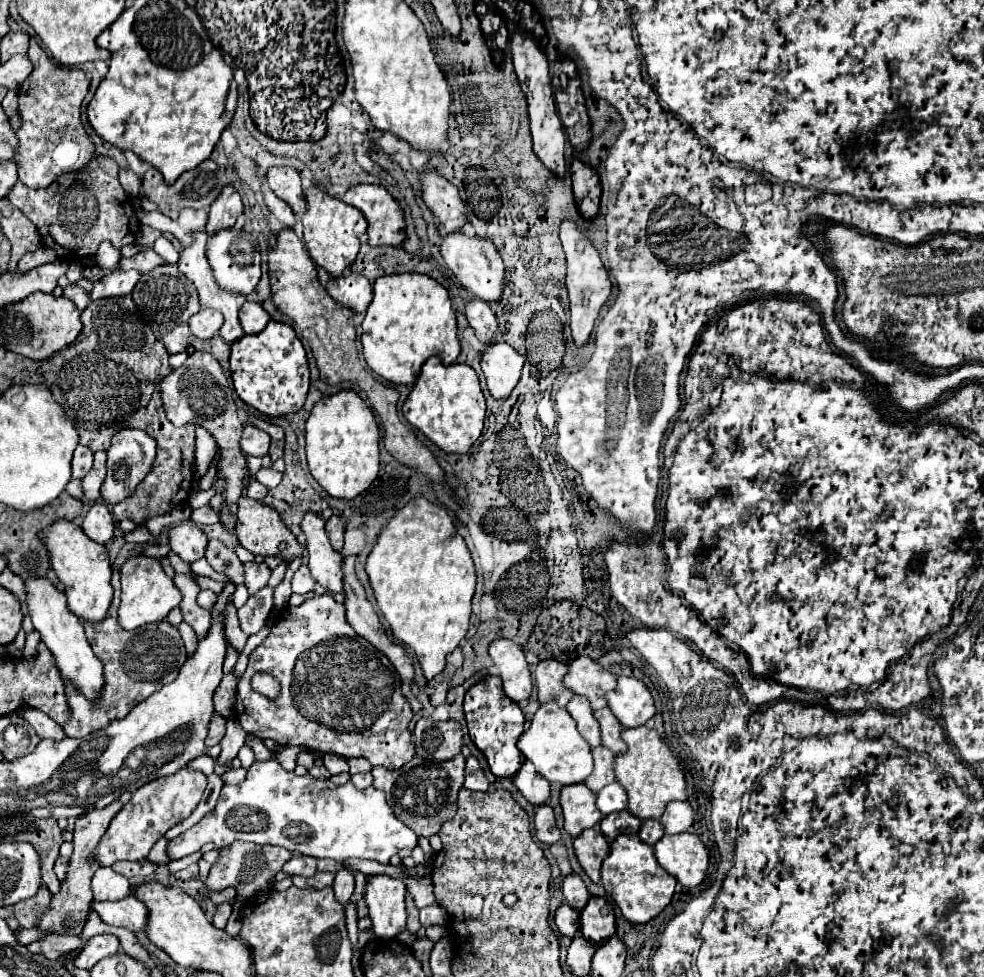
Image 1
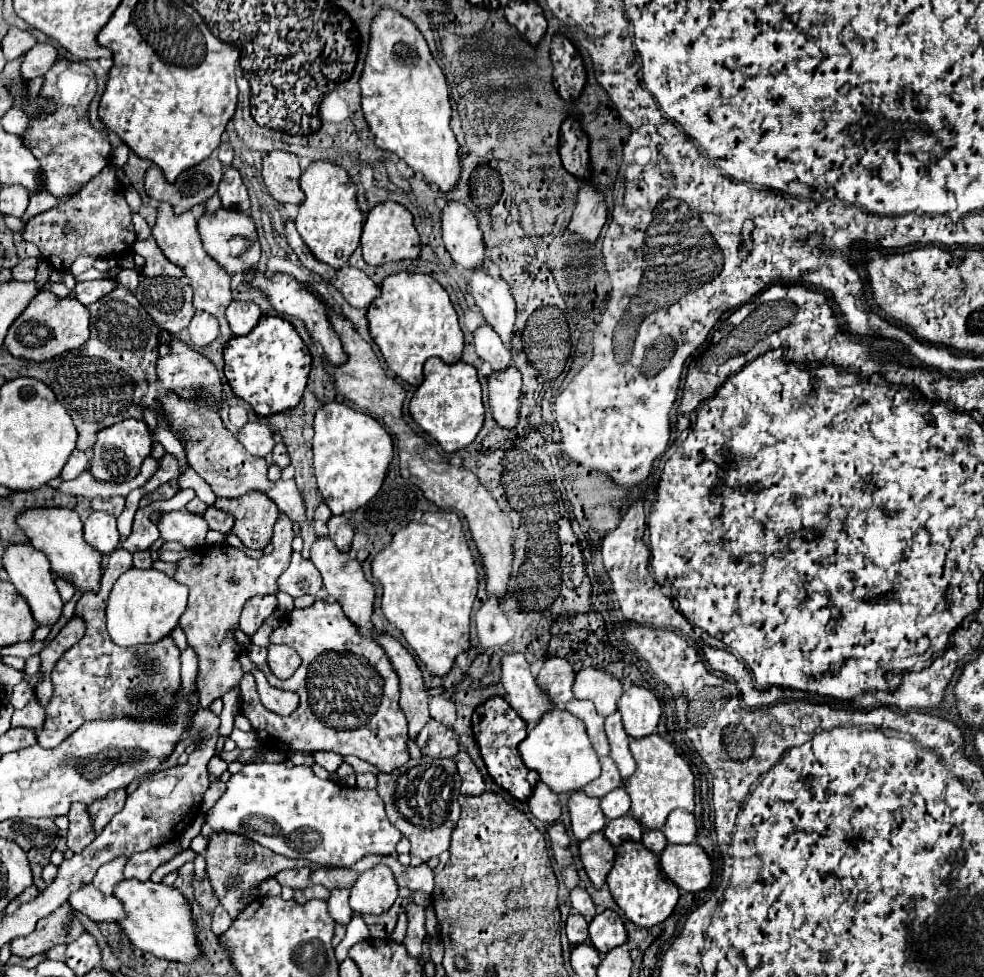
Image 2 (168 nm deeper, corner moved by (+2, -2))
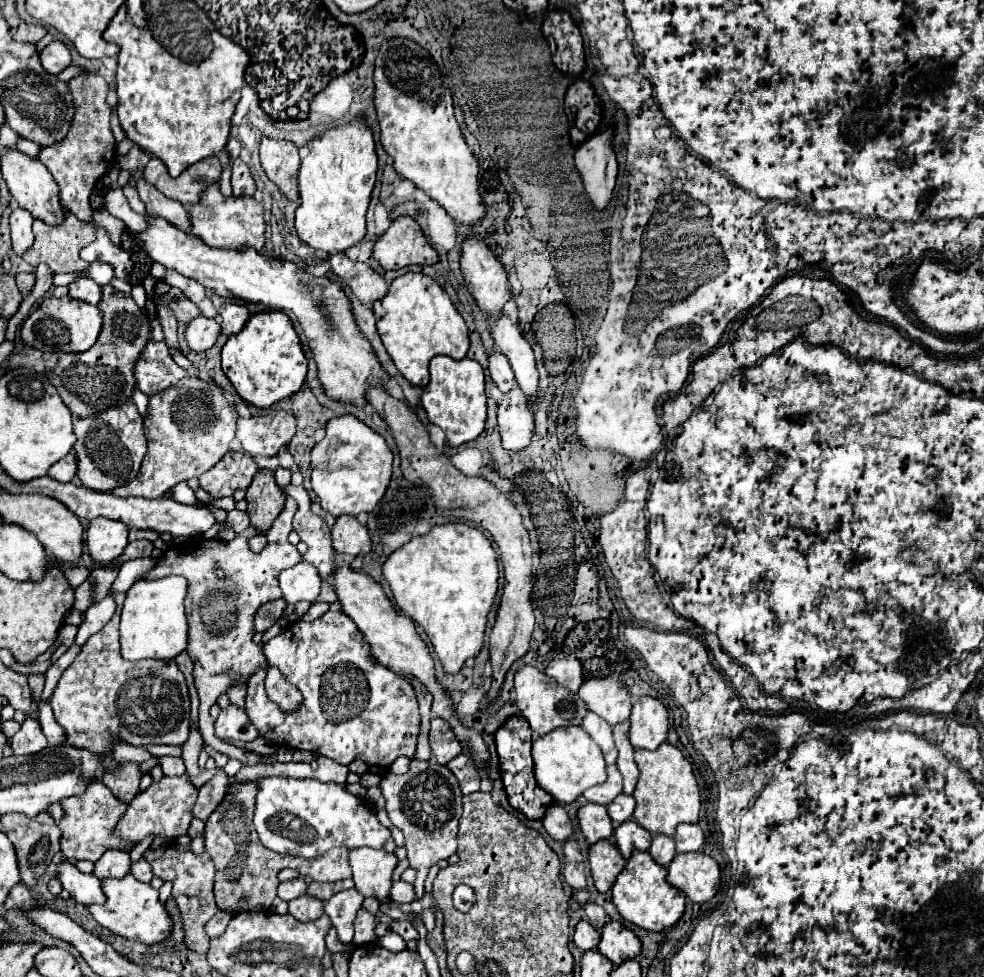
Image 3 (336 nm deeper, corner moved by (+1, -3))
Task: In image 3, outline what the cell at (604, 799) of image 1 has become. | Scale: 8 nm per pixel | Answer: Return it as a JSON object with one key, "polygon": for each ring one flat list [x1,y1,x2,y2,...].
{"polygon":[[618,794,618,798,608,804,608,814,610,814,614,826,618,826,618,824,626,822,628,818,632,818,632,812,634,812,634,796]]}

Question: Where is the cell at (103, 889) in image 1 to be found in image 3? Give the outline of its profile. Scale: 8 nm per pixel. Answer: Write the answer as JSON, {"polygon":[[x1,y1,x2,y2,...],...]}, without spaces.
{"polygon":[[110,848,102,854,102,858,94,866,94,876,100,880,106,878,124,878,130,872,130,854,126,850]]}

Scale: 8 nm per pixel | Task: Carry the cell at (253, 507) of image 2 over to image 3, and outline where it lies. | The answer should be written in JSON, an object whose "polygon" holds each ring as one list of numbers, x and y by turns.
{"polygon":[[258,470,246,492,246,512,250,516,250,526,258,532,266,532,284,508,284,500,286,498,274,480,274,472]]}

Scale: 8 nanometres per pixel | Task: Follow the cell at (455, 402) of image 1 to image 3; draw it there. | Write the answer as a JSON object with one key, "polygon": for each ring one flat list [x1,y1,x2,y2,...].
{"polygon":[[434,356,430,362,430,382,424,388,420,402,428,414,428,420,444,430,450,448,458,448,460,444,474,440,486,424,486,394,482,366,470,358,452,360,448,356]]}

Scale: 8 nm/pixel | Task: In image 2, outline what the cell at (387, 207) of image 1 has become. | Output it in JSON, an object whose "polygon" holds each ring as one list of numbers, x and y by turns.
{"polygon":[[391,201,373,207,367,213,367,221,363,225,361,247,363,247,363,259,369,265,385,265,389,261,399,261,399,259,419,259,421,239,417,229,413,227,413,215,403,205]]}

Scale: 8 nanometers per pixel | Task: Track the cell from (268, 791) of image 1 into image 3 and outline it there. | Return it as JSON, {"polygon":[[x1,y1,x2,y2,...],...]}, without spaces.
{"polygon":[[264,776,256,780,256,804,254,804,254,828,260,836,260,842,280,854,300,856,306,860,314,860,324,856,328,850,346,846,354,848,376,848,382,850,384,844,392,838,392,832,380,824,376,818,376,810,360,796,346,792,342,784,336,782,320,782,314,778,288,778,288,776]]}

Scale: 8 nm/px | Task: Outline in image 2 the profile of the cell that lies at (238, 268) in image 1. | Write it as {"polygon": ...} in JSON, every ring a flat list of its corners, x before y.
{"polygon":[[219,207,215,213,205,213,197,221,199,235,203,241,205,251,231,275,241,277,243,273,251,271,261,255,261,245,255,229,255,221,247,213,239,213,237,209,225,209]]}

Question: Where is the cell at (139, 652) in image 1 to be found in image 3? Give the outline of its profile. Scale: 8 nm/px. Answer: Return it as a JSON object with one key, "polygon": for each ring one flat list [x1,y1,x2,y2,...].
{"polygon":[[114,592,112,596,116,614,100,632,86,640,50,696,50,706,66,734,66,744,104,750,104,746,110,744,110,734,116,734,132,746,182,746,188,738,190,724,190,698,184,674,174,660,134,662,130,666,130,662,120,656,118,637,124,594]]}

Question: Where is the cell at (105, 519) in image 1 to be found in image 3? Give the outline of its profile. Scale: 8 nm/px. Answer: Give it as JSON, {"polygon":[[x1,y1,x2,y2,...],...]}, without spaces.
{"polygon":[[94,518,86,530,86,548,94,562,110,564,128,544,128,526,110,518]]}

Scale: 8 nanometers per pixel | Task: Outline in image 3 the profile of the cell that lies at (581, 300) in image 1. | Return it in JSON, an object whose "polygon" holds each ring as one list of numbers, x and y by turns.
{"polygon":[[608,126,604,132,592,134,592,138,584,142,574,156,578,174,584,184,584,194,598,212,608,208,618,172,616,156,610,146,610,132,612,126]]}

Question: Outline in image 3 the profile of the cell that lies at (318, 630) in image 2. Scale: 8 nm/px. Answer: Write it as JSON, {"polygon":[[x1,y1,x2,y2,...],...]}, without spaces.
{"polygon":[[328,610,312,622,294,622,266,642,262,652,268,664,276,666,304,696,296,712,284,714,268,700,262,676,248,682,246,714,266,742,328,756,338,764,362,760,388,768,398,756,414,756,420,714,412,686,402,674,376,662,358,626,346,614]]}

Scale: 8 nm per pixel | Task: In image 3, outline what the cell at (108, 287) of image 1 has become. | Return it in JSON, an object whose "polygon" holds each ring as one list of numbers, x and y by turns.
{"polygon":[[78,278,68,288,70,288,70,296,72,298,88,302,88,304,98,304,98,300,102,296,102,288,90,278]]}

